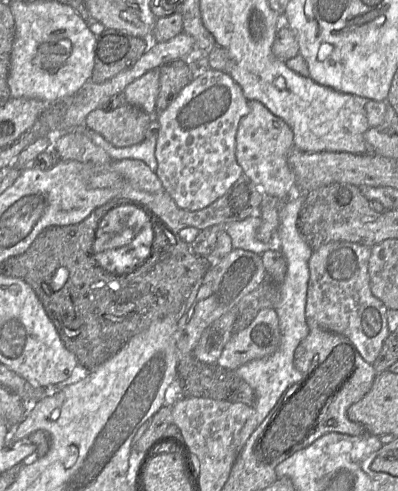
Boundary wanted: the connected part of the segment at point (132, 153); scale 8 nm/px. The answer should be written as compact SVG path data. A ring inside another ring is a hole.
M153 118L149 125L146 139L139 144L128 147L116 147L112 145L102 135L87 128L85 125L75 129L79 129L85 133L96 145L104 149L112 160L141 160L147 164L152 171L156 171L157 160L155 157L155 148L159 124L155 118Z

